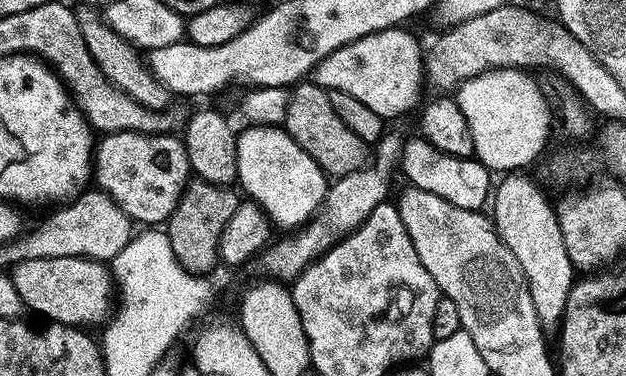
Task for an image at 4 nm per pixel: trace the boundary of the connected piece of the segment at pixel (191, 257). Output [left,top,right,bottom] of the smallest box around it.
[167,177,239,277]

